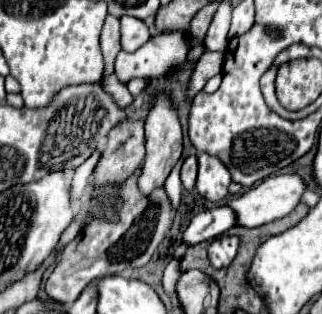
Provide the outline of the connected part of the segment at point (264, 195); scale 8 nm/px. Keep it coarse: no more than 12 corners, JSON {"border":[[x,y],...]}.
{"border":[[276,175],[228,201],[236,225],[252,229],[286,217],[306,185]]}

